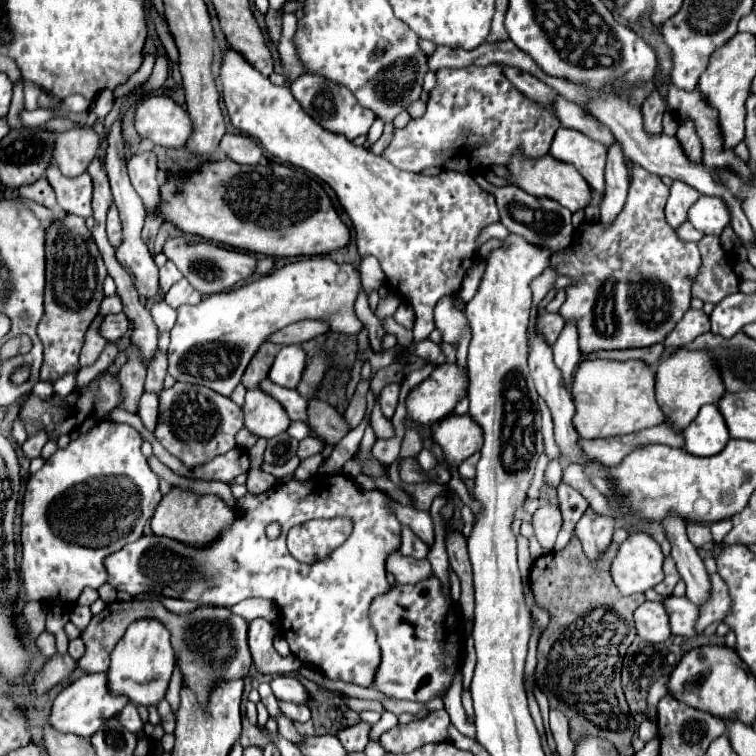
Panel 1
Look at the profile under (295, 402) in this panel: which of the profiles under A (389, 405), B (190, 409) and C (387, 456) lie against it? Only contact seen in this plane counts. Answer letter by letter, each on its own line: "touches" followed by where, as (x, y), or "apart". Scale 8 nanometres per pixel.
A: apart
B: apart
C: apart

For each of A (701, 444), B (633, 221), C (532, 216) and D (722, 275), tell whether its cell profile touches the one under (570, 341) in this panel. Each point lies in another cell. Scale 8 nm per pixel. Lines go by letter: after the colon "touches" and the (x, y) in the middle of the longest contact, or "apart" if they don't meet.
A: apart
B: touches (578, 336)
C: apart
D: apart

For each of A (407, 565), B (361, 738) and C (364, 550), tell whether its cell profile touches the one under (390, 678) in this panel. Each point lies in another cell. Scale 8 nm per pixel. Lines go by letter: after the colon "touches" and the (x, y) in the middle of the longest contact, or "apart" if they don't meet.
A: touches (413, 584)
B: apart
C: touches (376, 634)

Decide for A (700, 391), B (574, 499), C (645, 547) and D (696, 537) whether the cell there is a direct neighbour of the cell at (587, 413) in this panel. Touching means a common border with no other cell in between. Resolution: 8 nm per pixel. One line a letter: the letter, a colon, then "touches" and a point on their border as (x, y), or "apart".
A: touches (655, 397)
B: apart
C: apart
D: apart

